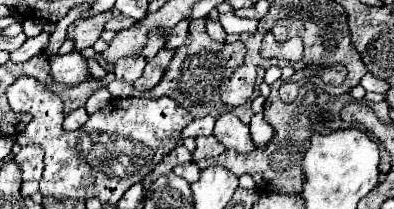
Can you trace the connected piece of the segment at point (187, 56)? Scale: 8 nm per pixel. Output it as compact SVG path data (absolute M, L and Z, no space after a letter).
M194 19L190 23L188 39L182 47L176 49L174 59L166 67L166 75L158 83L158 87L147 92L138 92L131 83L114 80L107 85L113 99L127 99L132 97L157 99L166 95L174 99L178 105L188 109L192 117L206 117L212 115L214 119L222 117L226 111L232 111L232 107L226 107L220 101L220 85L224 79L228 79L242 63L244 63L244 45L238 41L234 45L228 43L216 43L206 33L206 19Z

